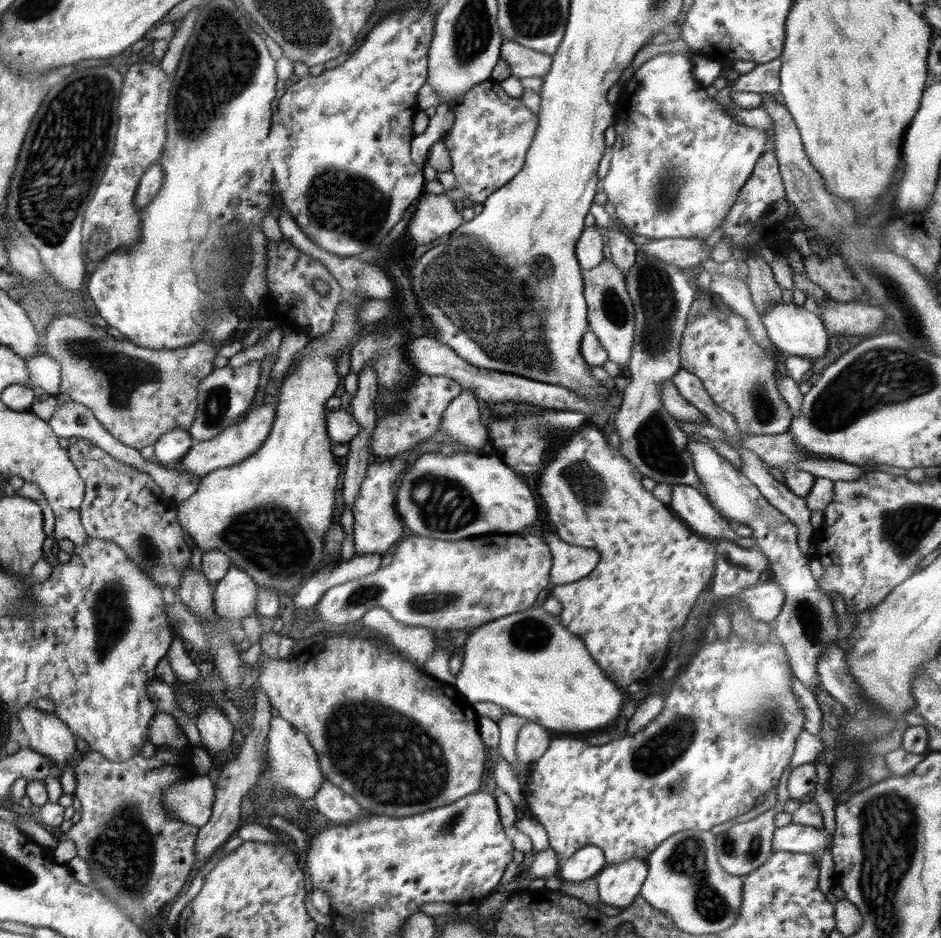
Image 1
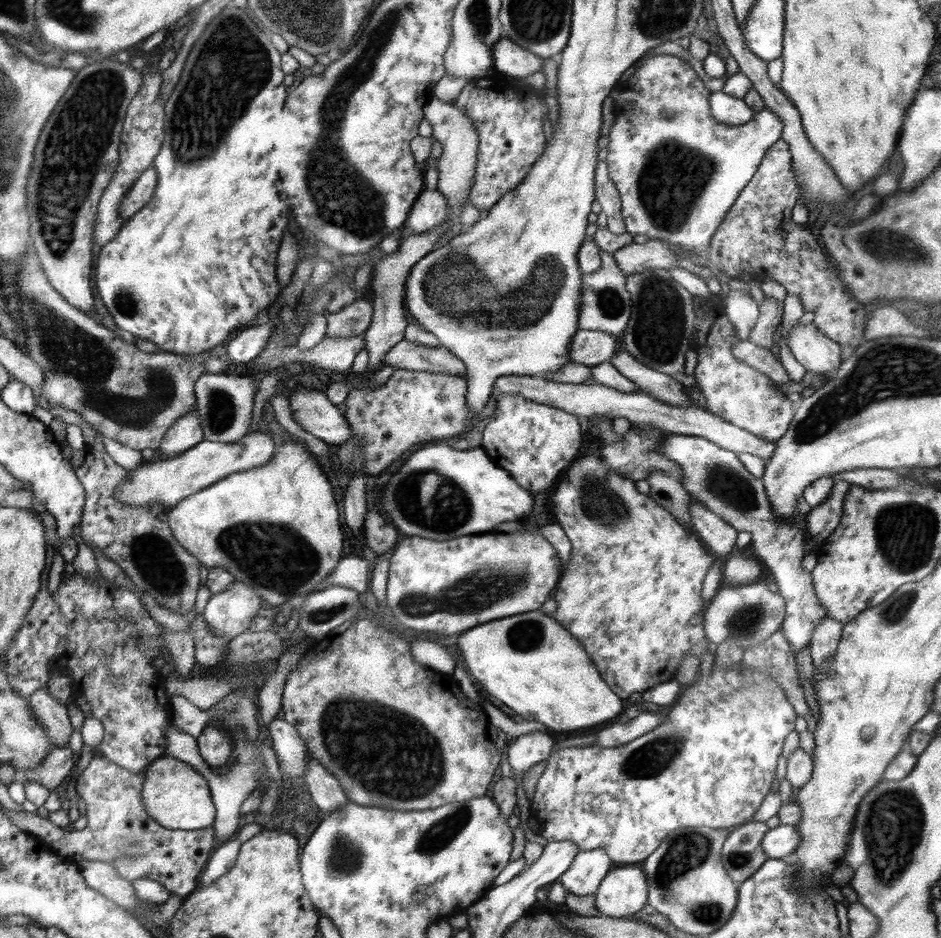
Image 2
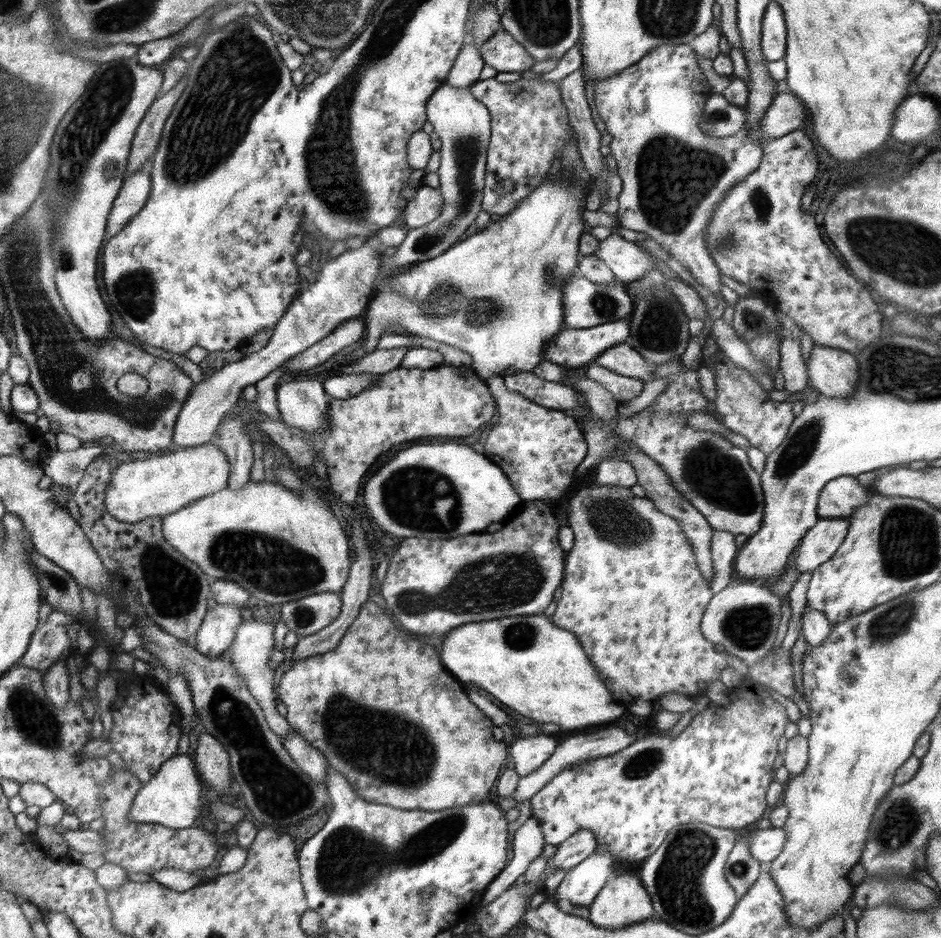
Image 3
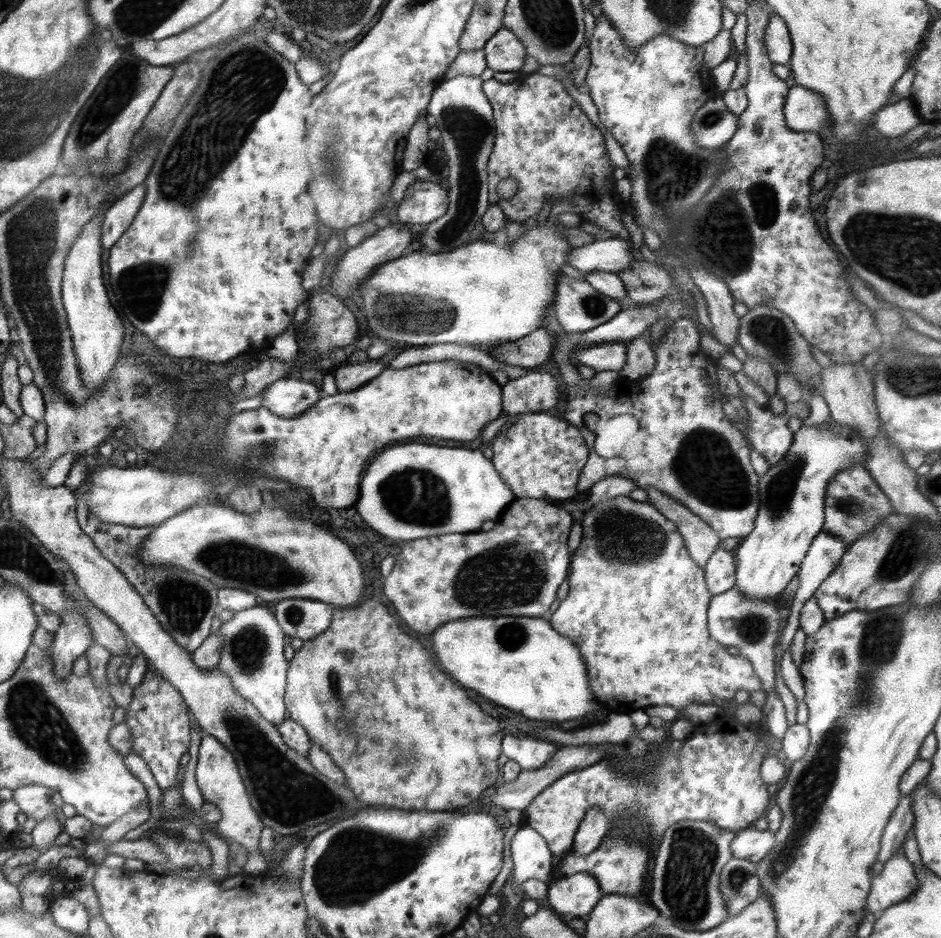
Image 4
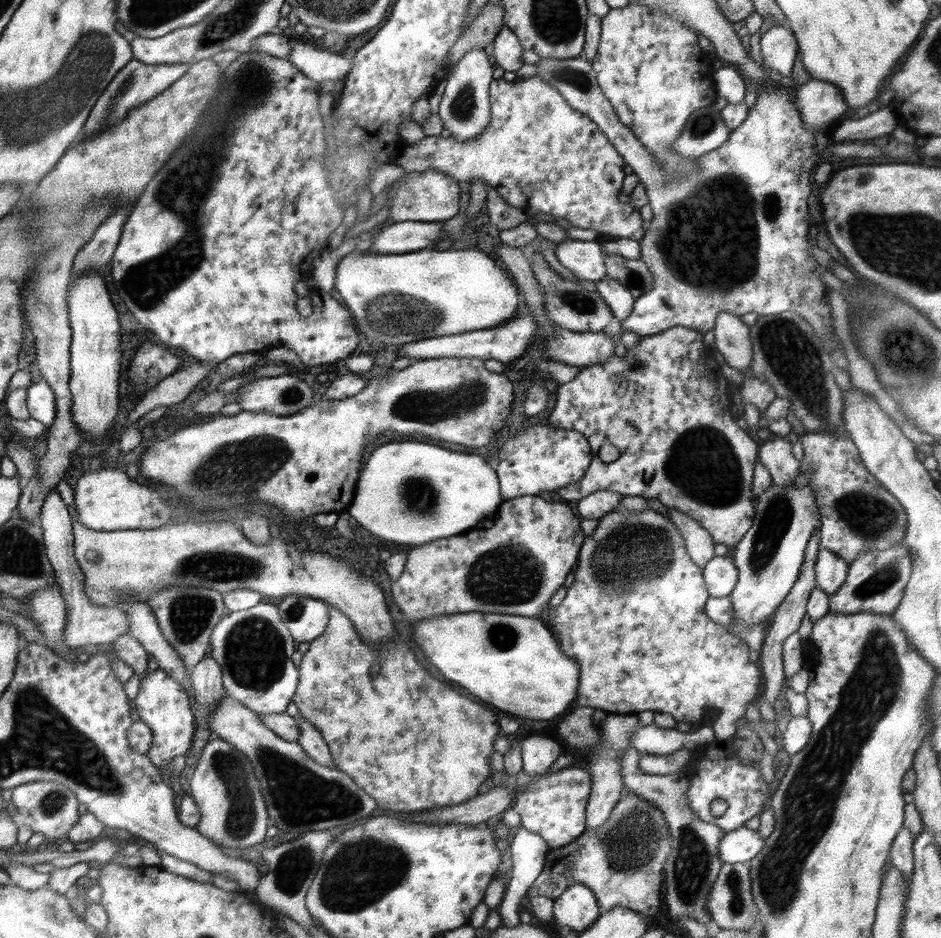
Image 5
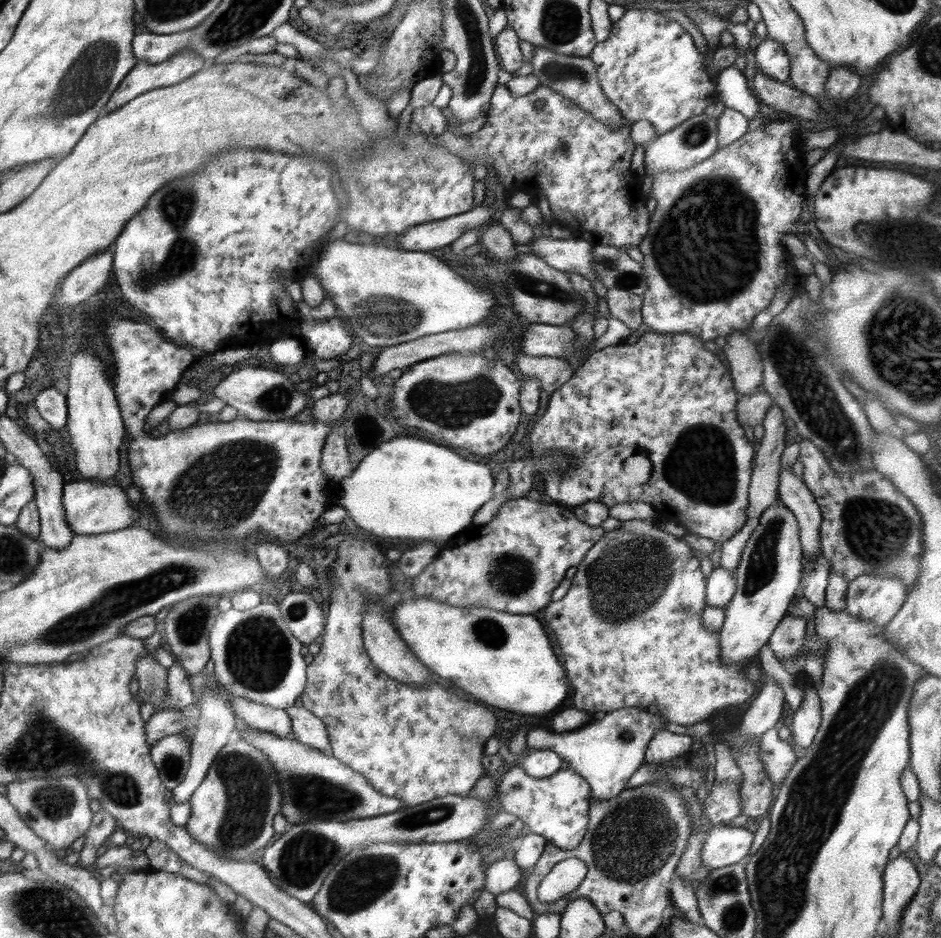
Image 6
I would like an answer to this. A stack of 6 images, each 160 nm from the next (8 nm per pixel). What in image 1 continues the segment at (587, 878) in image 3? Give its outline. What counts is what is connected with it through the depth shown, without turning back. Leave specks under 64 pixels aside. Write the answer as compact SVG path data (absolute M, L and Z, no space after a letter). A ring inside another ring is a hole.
M592 845L583 846L559 868L558 878L565 885L595 878L607 866L604 857L604 852L600 848Z

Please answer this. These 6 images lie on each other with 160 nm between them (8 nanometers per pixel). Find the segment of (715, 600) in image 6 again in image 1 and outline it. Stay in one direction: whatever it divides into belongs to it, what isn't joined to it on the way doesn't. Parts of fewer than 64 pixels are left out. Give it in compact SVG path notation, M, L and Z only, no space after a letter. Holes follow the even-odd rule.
M670 484L672 513L694 534L712 542L725 538L735 543L744 540L735 533L728 521L698 489L686 484Z

